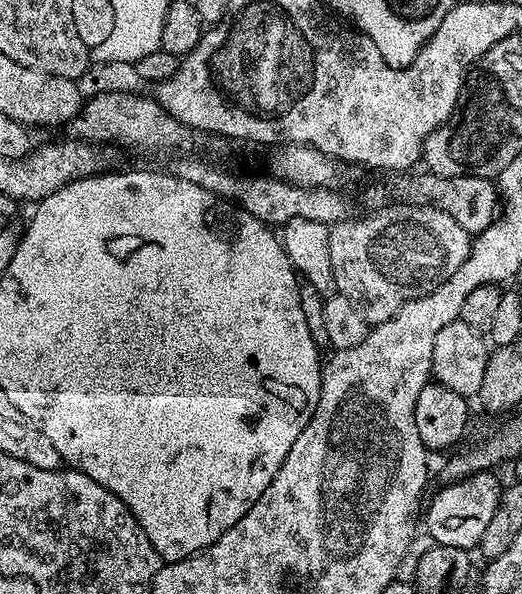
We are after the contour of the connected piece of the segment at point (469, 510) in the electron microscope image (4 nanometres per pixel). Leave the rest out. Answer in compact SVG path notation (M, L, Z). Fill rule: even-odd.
M493 470L478 471L467 479L456 479L447 482L425 504L426 531L437 545L453 547L477 548L480 537L484 537L484 529L488 529L488 521L496 514L496 505L500 505L500 497L504 483L494 476Z

